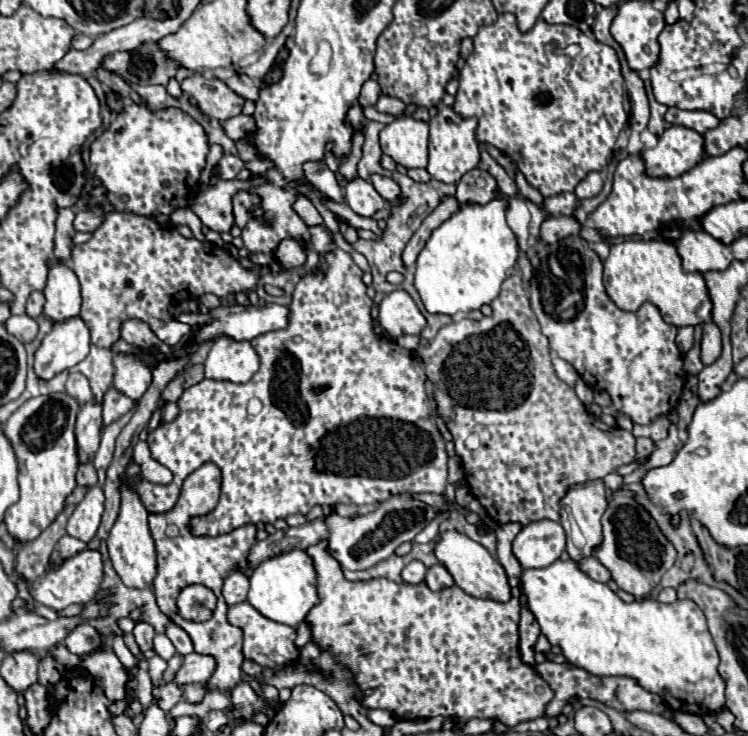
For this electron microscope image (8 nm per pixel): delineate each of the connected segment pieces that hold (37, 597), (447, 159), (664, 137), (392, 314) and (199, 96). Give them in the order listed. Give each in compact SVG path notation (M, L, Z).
M86 549L84 553L78 553L76 557L66 559L62 567L48 569L48 573L44 573L36 581L28 583L28 591L36 603L46 605L54 611L62 611L70 605L88 603L98 593L100 583L102 583L102 557L98 551Z
M452 107L440 109L432 119L430 119L430 159L428 159L428 173L432 179L442 181L442 183L458 183L462 175L468 171L476 169L480 163L480 147L476 141L476 125L478 121L474 117L462 119L458 113L452 111Z
M672 125L660 137L658 145L640 153L648 177L678 177L692 169L704 157L704 139L700 133Z
M392 291L378 307L378 323L392 339L396 339L400 335L420 335L426 319L406 291Z
M198 73L184 79L182 83L182 91L186 95L190 95L196 105L200 107L200 111L204 115L208 115L210 119L218 119L220 123L240 115L244 99L240 95L236 95L226 83L222 83L220 79L202 79Z

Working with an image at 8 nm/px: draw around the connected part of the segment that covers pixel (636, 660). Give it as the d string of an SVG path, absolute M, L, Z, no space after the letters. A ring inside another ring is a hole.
M554 561L544 569L524 569L520 575L522 593L526 595L526 607L536 617L542 635L562 649L562 655L576 667L586 669L592 675L624 675L632 677L642 689L656 693L672 711L686 711L696 715L718 713L724 707L724 679L718 675L718 651L710 641L706 617L702 609L686 599L670 605L656 599L624 603L608 585L592 581L578 563Z

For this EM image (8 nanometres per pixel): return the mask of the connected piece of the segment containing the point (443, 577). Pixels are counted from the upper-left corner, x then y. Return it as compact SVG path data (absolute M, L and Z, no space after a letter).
M434 565L426 573L426 585L430 591L440 591L444 587L452 587L454 581L452 581L452 575L442 565Z

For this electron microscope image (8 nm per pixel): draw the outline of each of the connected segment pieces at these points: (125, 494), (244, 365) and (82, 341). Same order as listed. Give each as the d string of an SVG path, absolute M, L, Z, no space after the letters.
M126 479L122 483L120 515L118 515L114 527L110 529L106 543L108 543L108 551L110 551L110 559L114 563L114 569L126 587L134 587L134 589L152 587L152 581L156 577L156 551L154 551L154 541L150 535L150 529L148 529L148 511L144 509L144 505L140 505L140 499L136 497L136 493L132 493L132 489L128 489Z
M220 337L220 341L214 341L208 353L204 363L204 377L214 381L248 383L256 369L258 357L248 341L236 343L228 341L228 337Z
M80 317L68 319L60 325L54 323L52 333L48 333L42 339L42 345L38 347L38 351L34 355L34 373L38 375L38 379L50 381L58 373L62 373L62 371L78 365L82 359L86 359L88 351L90 351L90 333L88 333L88 327L84 325L84 321L80 321Z

